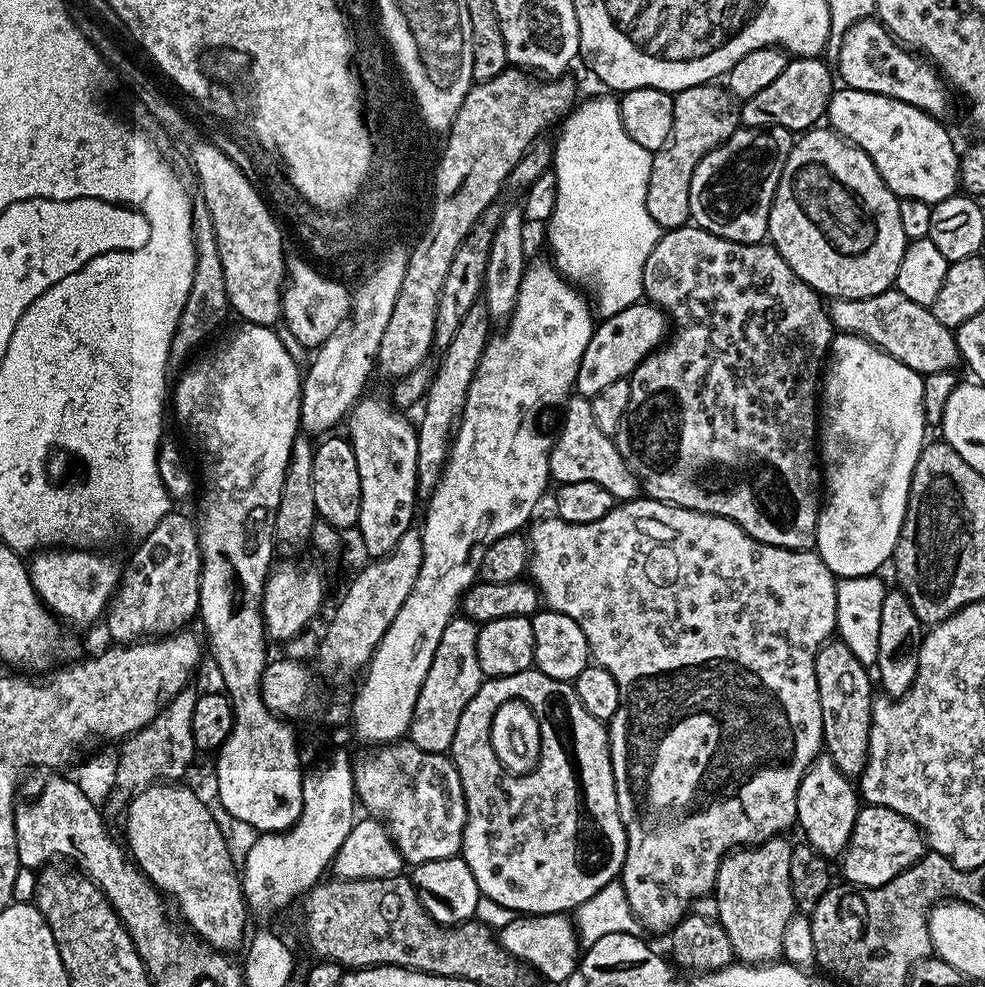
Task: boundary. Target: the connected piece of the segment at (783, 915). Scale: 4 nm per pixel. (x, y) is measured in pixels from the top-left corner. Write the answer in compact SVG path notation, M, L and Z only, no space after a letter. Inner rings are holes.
M783 835L773 836L771 840L764 840L760 844L737 848L720 862L714 889L714 916L726 930L726 938L730 938L730 946L734 946L734 957L737 961L746 964L770 964L781 959L783 934L797 911L790 884L790 856L793 845L784 839Z

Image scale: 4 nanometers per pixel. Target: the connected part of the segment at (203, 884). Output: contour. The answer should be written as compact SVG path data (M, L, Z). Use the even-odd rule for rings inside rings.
M157 782L136 793L128 801L123 813L124 836L128 839L126 848L136 867L152 881L152 885L165 897L173 896L176 899L185 922L203 943L217 952L236 954L240 947L240 951L245 947L246 937L249 935L250 909L244 898L244 882L241 873L236 872L234 863L230 860L222 830L214 822L210 810L199 800L195 787L187 788L186 785L184 782Z

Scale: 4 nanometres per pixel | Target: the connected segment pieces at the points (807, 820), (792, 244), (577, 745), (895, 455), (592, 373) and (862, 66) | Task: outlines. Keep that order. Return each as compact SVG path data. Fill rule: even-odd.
M827 754L817 756L798 786L796 824L804 831L803 839L827 858L843 857L861 807L862 800L857 785L849 777L842 775Z
M831 127L808 129L793 143L770 206L768 235L772 247L786 258L790 270L821 297L865 300L895 285L906 241L898 218L900 200L878 174L874 162L858 146L833 132Z
M535 666L522 670L518 674L485 679L484 683L480 685L478 694L474 694L474 698L470 698L466 710L462 710L462 718L458 718L458 730L454 730L450 759L456 765L460 775L464 801L466 802L466 814L468 815L464 823L462 858L466 862L466 866L470 866L470 874L474 874L474 882L478 882L481 896L498 902L498 906L506 906L513 914L531 914L533 916L541 916L551 912L568 914L579 908L582 902L594 898L594 894L598 894L598 890L602 890L602 886L606 886L619 877L620 869L624 867L628 839L618 810L618 794L614 782L612 746L608 743L608 729L605 721L594 718L594 714L586 714L586 706L582 706L582 702L578 702L576 689L569 681L550 678L546 674L542 674L540 669ZM511 700L520 700L526 706L530 706L530 710L538 718L538 726L540 727L540 761L536 763L535 770L524 776L513 776L511 772L507 772L498 762L498 758L494 754L494 746L490 742L490 726L494 714L498 710L498 706Z
M836 334L832 337L830 355L826 360L826 367L822 372L822 415L818 420L818 456L822 461L822 480L826 485L826 499L823 501L820 517L816 523L816 546L815 551L820 553L822 562L837 578L846 576L870 576L879 573L883 564L887 565L892 559L892 551L896 548L898 534L902 530L902 522L908 505L908 491L912 485L912 475L916 469L916 463L920 452L926 443L924 428L924 403L922 402L922 386L924 376L906 366L901 360L891 356L883 348L876 347L871 340L865 340L862 336L849 336Z
M647 302L631 304L626 310L605 316L599 322L601 324L595 325L590 342L584 347L574 385L579 395L589 398L605 392L610 382L631 377L632 371L665 343L670 332L670 321L664 311Z
M879 19L856 20L841 38L841 46L834 57L834 68L847 87L873 92L906 102L927 116L944 118L948 112L949 85L927 59L901 44Z

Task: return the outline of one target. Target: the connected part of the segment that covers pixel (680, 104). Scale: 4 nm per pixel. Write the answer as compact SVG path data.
M719 83L690 86L675 93L672 101L672 135L668 137L668 143L653 155L650 182L646 186L646 210L650 210L650 218L654 218L654 222L662 230L682 228L689 223L690 178L694 178L698 162L741 127L740 104L727 87Z

